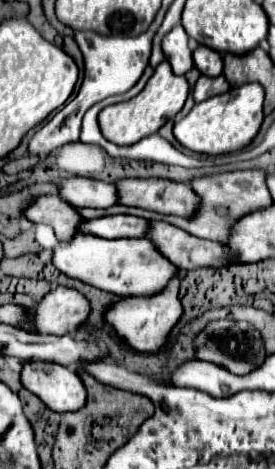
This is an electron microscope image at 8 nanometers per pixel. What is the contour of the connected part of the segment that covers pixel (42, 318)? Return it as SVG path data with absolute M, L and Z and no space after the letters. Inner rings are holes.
M58 287L40 301L34 323L44 335L66 335L72 333L76 325L84 323L88 313L90 303L82 293L70 287Z

